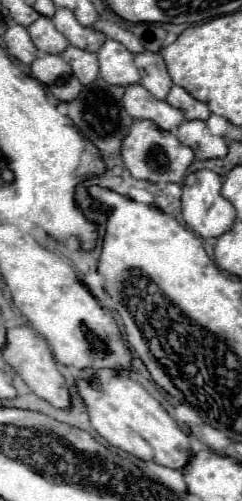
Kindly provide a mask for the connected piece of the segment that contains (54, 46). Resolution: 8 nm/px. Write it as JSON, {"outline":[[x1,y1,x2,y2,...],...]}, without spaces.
{"outline":[[39,17,33,25,27,27,35,47,41,51,41,53,61,53,67,49,69,41,55,29,53,21,49,17]]}

